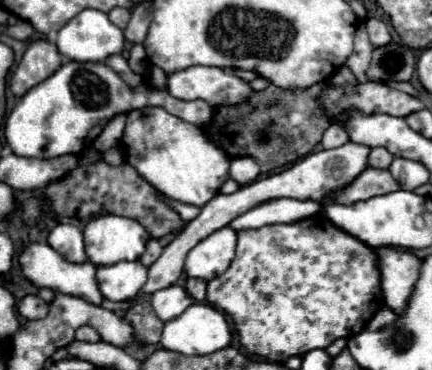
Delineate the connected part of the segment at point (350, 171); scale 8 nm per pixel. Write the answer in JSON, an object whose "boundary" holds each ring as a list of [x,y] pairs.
{"boundary":[[[347,142],[347,144],[339,146],[339,148],[331,148],[331,150],[321,150],[321,152],[307,154],[297,164],[293,164],[289,170],[283,170],[279,174],[255,180],[255,182],[251,182],[247,186],[241,186],[233,194],[217,194],[215,198],[211,198],[201,208],[201,214],[195,220],[191,220],[191,222],[185,224],[185,228],[177,234],[177,238],[169,246],[165,246],[163,254],[149,266],[149,280],[141,288],[139,296],[141,294],[153,294],[155,290],[161,290],[161,288],[167,288],[167,286],[175,284],[177,278],[183,272],[185,256],[189,254],[189,250],[193,246],[197,246],[197,242],[201,242],[203,238],[207,238],[215,230],[227,226],[233,218],[237,218],[243,212],[259,206],[261,202],[267,202],[267,200],[273,200],[273,198],[295,198],[295,200],[325,202],[331,192],[339,192],[339,188],[345,188],[347,184],[351,184],[351,180],[355,180],[355,176],[359,176],[359,172],[363,172],[367,168],[367,156],[369,156],[369,152],[371,152],[369,146]]]}

